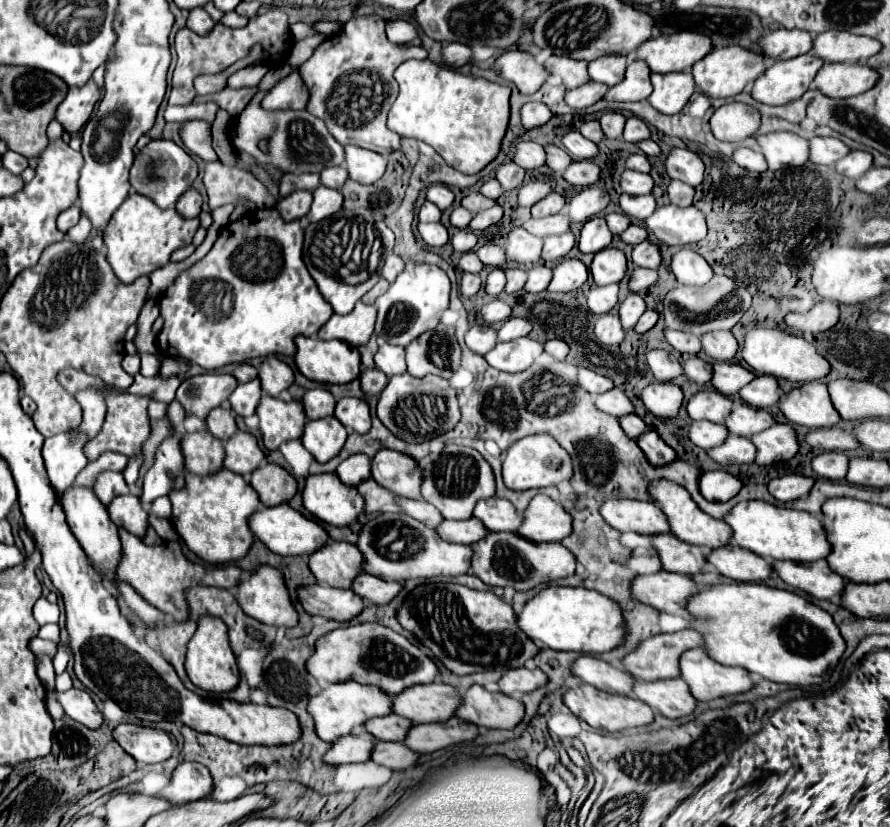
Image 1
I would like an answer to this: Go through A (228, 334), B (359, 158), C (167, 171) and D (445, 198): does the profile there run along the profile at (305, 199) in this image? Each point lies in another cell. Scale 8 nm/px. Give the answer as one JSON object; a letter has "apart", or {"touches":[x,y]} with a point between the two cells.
{"A":{"touches":[283,218]},"B":"apart","C":"apart","D":"apart"}

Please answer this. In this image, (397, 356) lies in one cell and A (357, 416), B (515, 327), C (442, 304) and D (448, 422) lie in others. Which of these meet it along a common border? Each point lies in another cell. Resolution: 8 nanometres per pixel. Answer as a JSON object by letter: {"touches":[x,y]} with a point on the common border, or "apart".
{"A":"apart","B":"apart","C":{"touches":[393,344]},"D":{"touches":[397,374]}}

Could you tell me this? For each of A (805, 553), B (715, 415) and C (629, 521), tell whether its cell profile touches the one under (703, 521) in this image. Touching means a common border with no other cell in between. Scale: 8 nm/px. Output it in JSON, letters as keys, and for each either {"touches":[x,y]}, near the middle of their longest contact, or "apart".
{"A":{"touches":[731,529]},"B":"apart","C":{"touches":[664,515]}}

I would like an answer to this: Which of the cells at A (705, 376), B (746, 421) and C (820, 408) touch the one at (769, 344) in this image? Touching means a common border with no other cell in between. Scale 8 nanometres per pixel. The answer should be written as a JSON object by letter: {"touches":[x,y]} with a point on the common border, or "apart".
{"A":"apart","B":"apart","C":{"touches":[811,381]}}

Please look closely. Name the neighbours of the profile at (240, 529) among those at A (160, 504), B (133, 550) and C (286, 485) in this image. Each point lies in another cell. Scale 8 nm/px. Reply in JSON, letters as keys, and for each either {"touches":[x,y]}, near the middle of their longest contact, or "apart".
{"A":{"touches":[171,507]},"B":{"touches":[224,564]},"C":{"touches":[256,493]}}

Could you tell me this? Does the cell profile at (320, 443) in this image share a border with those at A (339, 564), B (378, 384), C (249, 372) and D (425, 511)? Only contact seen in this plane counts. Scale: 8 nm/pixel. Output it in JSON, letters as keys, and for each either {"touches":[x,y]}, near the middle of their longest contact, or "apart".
{"A":"apart","B":"apart","C":"apart","D":"apart"}

